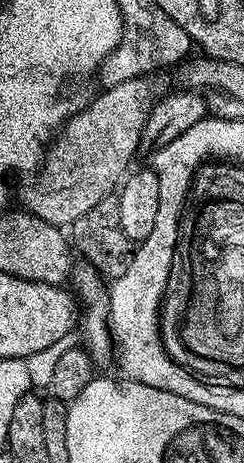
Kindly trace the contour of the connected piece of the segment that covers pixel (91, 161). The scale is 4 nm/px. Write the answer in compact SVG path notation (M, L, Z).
M157 75L131 78L127 82L119 82L119 86L114 88L98 91L82 112L75 114L61 127L36 173L37 181L30 188L22 190L20 207L32 216L43 218L43 222L72 226L79 218L83 218L83 214L87 214L87 210L91 210L91 206L96 206L98 202L103 202L103 198L114 195L115 189L130 171L129 163L132 162L133 155L141 148L141 135L147 118L153 112L153 105L166 95L165 80Z

